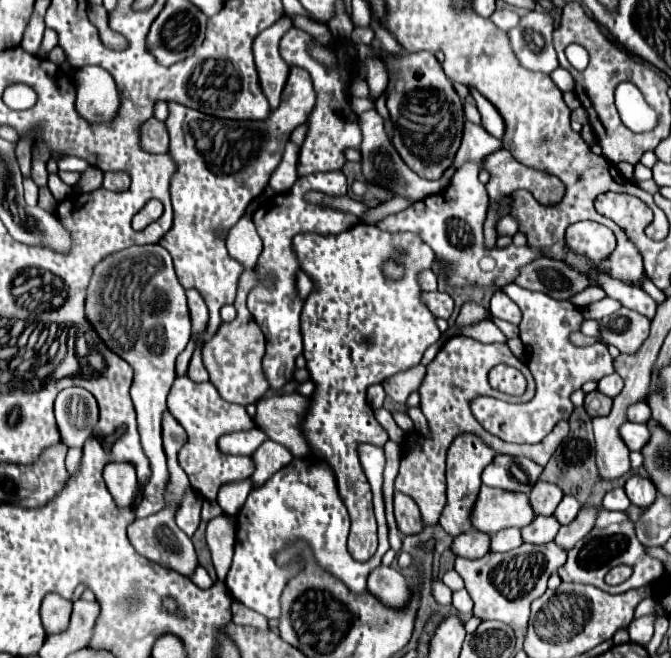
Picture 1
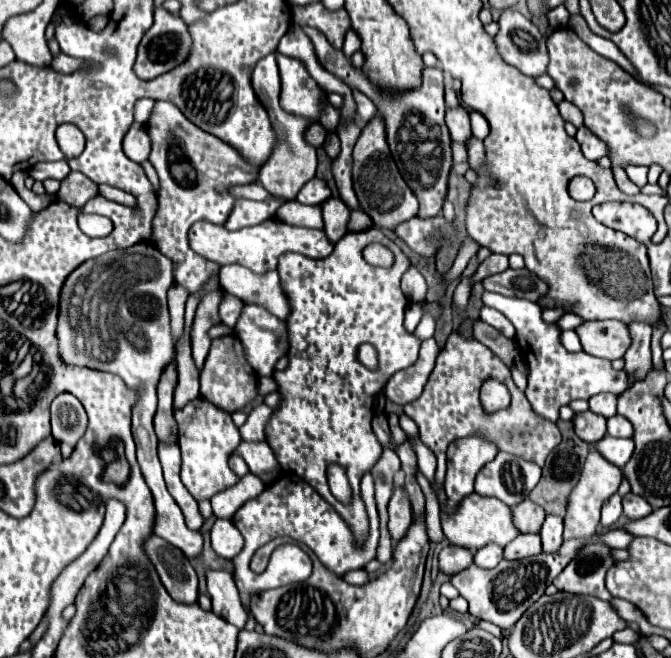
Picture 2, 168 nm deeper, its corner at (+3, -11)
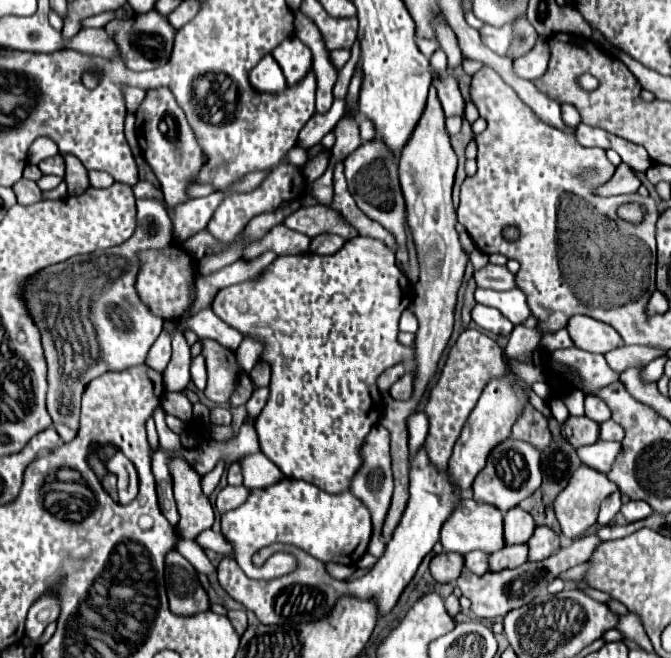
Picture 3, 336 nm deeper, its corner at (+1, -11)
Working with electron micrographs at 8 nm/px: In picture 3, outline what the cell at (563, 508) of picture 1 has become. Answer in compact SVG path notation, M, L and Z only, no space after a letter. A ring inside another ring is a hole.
M538 526L528 544L530 544L530 560L544 560L560 548L560 534L556 534L548 526Z

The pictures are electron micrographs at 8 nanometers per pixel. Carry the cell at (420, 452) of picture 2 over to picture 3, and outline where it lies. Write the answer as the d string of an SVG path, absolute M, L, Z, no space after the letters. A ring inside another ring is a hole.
M460 498L460 502L456 504L456 508L452 510L452 514L448 516L448 520L442 526L440 542L442 542L444 550L458 552L462 556L472 550L484 550L484 552L492 554L498 548L506 546L506 542L504 542L504 516L492 504L476 502L474 498Z

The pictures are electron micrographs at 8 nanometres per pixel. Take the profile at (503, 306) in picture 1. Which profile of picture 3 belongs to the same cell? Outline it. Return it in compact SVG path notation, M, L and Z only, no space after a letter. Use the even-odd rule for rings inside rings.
M476 304L476 306L474 306L474 310L472 310L472 320L474 320L480 328L484 328L484 330L488 330L488 332L492 332L492 334L510 336L510 332L514 330L512 322L510 322L506 316L502 316L502 312L498 312L498 310L490 308L490 306L482 306L482 304Z

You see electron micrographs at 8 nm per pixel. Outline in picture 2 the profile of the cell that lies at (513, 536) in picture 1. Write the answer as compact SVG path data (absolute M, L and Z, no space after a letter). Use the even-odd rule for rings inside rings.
M488 544L474 554L474 564L480 568L494 568L502 560L502 548L498 544Z

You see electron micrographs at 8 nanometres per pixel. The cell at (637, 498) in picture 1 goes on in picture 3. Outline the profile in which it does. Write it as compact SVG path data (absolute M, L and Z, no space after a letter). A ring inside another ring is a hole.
M630 500L630 502L626 502L622 506L620 512L626 518L626 522L636 522L636 520L642 520L642 518L650 516L652 508L646 502L642 502L642 500Z

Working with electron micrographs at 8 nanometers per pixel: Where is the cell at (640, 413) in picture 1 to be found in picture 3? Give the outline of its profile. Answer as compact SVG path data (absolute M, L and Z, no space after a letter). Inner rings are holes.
M606 420L606 422L602 422L600 432L602 432L602 434L600 434L602 440L618 440L618 442L622 442L622 438L624 438L624 430L622 430L622 426L616 424L614 420Z

